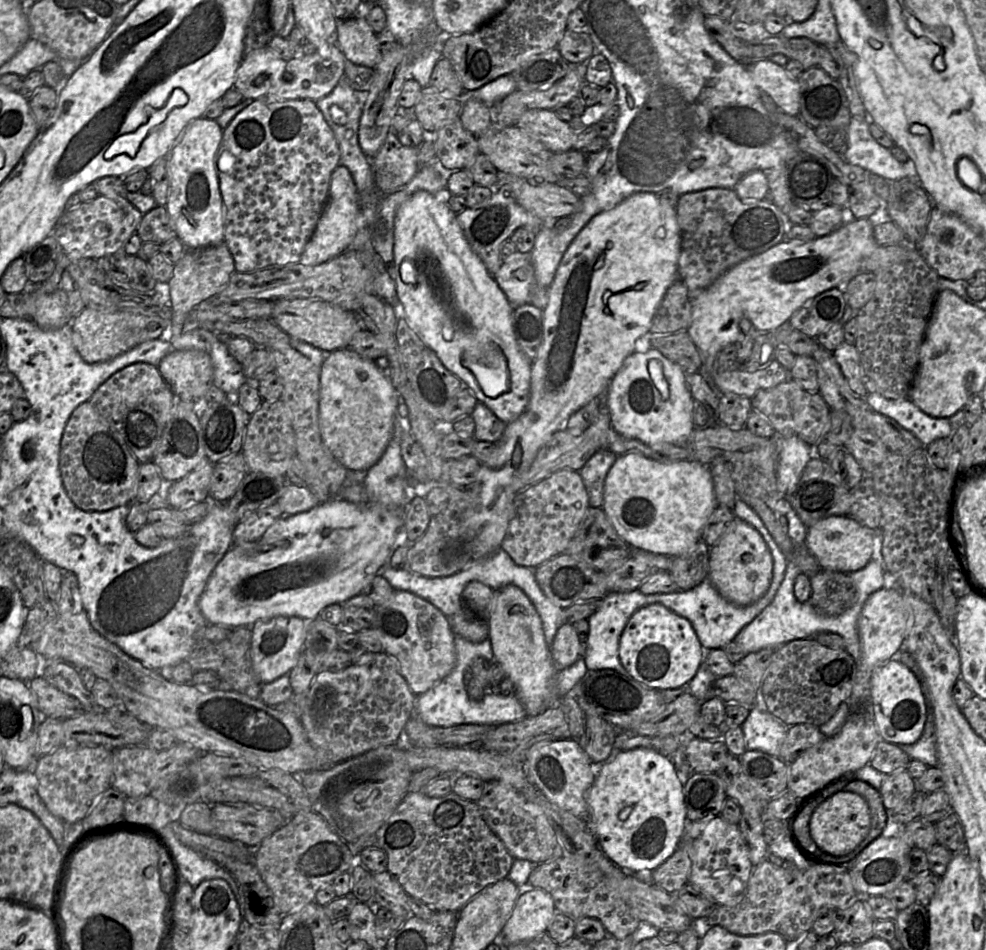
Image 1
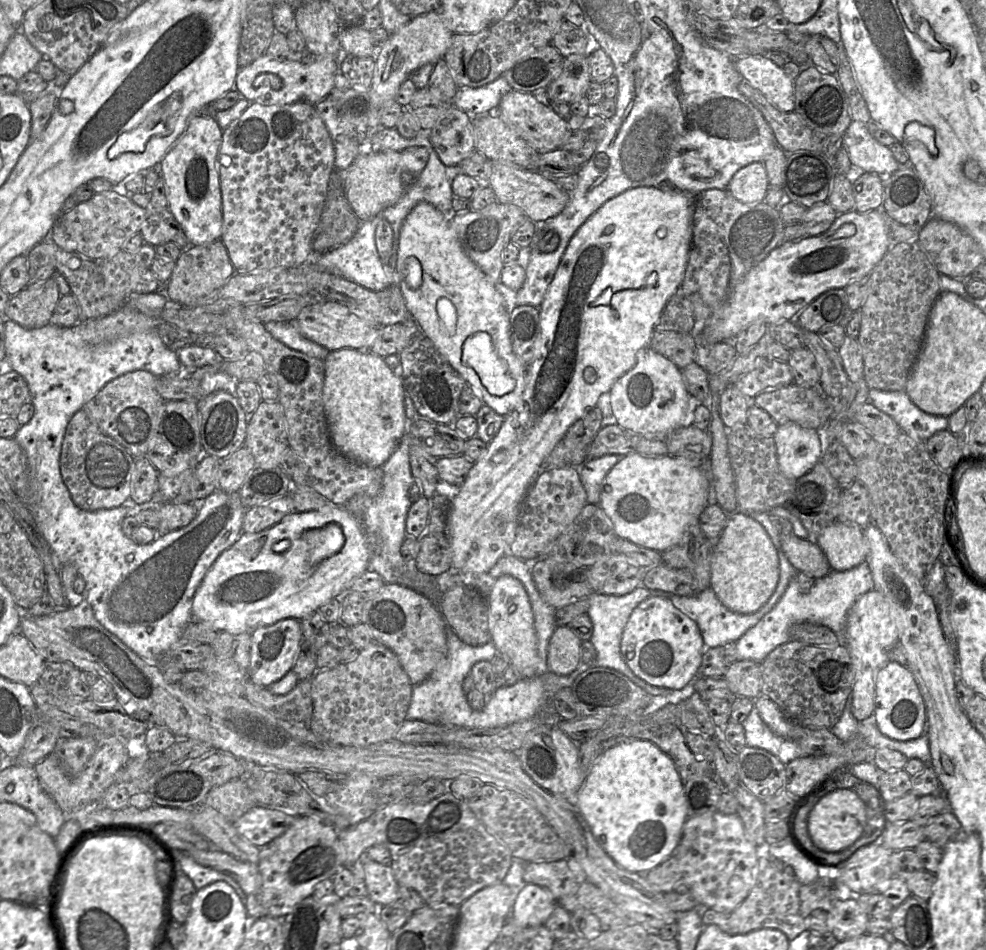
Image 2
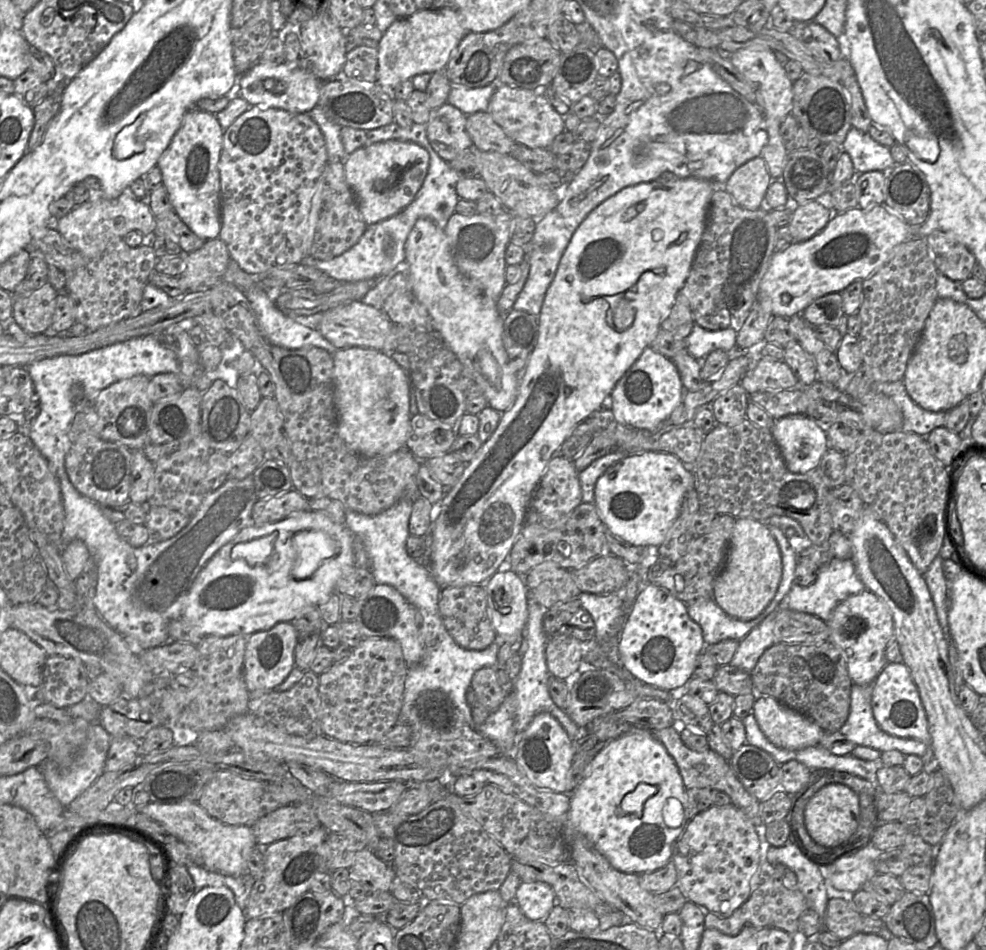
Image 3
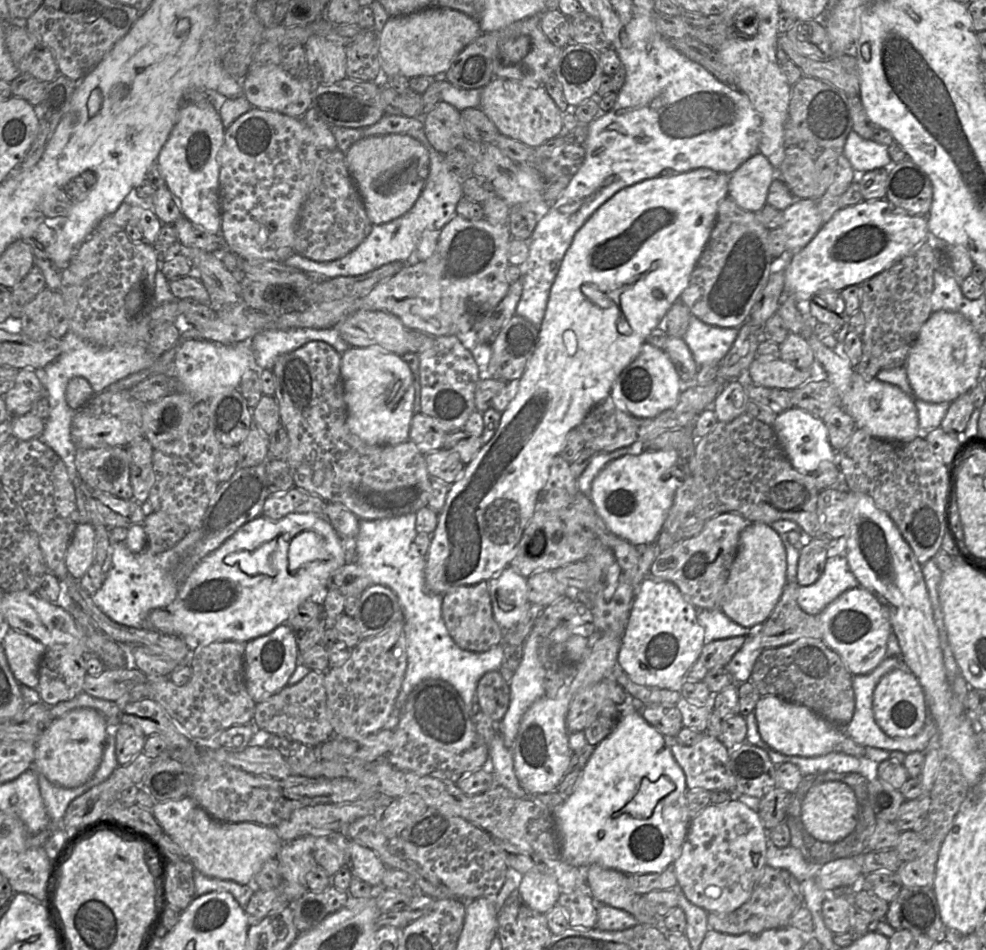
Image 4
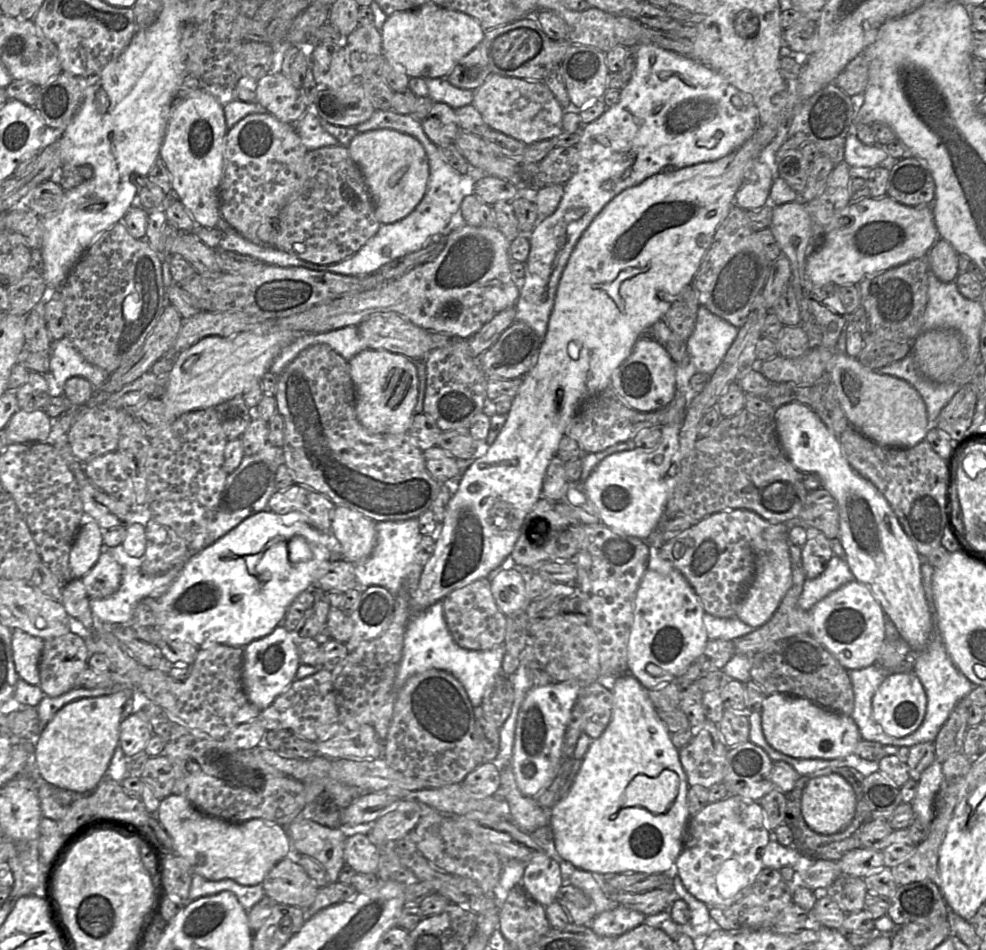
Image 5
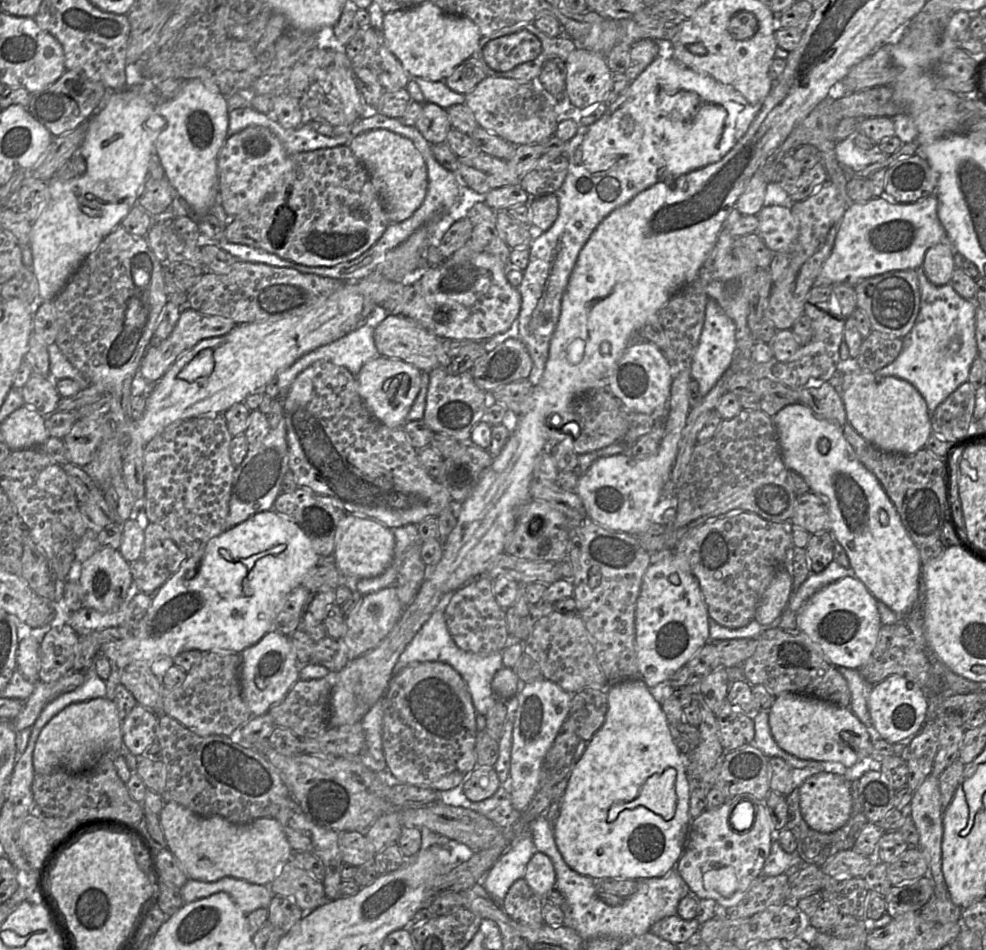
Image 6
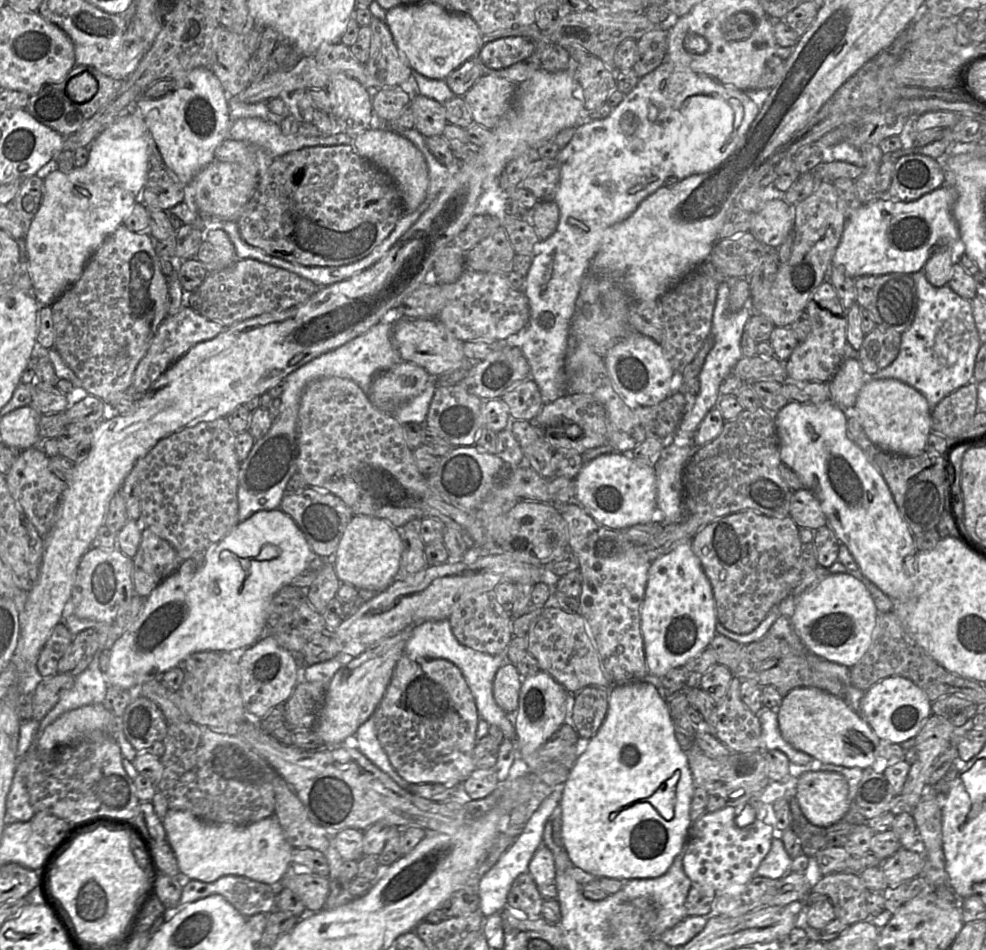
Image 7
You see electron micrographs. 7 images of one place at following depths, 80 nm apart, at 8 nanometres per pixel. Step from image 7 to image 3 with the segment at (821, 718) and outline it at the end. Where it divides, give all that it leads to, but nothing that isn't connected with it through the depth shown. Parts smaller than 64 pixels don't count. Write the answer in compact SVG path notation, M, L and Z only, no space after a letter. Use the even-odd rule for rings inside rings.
M757 695L752 713L766 738L780 748L798 750L819 745L824 733L811 719L771 696Z

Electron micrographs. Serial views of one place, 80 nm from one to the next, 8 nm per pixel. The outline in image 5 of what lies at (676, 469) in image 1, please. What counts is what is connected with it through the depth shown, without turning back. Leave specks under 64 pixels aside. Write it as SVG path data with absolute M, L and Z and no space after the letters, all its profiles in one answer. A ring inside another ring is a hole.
M674 421L662 428L661 441L656 449L643 452L641 449L615 453L605 457L583 483L589 498L598 510L601 522L613 531L646 540L657 527L669 500L674 485L675 466L679 451L679 433L683 423Z

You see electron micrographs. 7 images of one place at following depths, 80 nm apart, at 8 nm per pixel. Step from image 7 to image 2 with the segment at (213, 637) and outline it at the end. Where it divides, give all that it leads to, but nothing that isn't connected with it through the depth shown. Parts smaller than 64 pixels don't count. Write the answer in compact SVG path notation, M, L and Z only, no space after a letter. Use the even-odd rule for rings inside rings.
M330 504L317 511L292 513L267 530L259 533L242 533L236 543L222 552L206 573L194 595L192 604L193 621L200 621L214 628L216 631L229 632L232 634L252 632L258 627L270 626L280 620L288 618L301 621L305 617L318 611L320 606L334 598L341 598L347 591L349 591L352 582L369 568L371 555L372 541L360 522L344 507Z

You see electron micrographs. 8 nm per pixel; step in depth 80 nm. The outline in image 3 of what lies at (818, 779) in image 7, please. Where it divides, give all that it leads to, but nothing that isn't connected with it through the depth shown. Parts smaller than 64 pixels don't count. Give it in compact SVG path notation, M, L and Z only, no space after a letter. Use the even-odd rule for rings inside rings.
M832 783L823 786L807 802L804 826L810 837L824 847L836 847L846 842L856 831L860 807L857 794L848 786Z

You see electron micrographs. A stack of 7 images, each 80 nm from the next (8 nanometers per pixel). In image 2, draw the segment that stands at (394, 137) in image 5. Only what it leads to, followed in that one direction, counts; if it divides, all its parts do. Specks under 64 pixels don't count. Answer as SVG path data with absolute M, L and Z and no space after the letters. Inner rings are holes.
M411 147L400 152L361 152L347 170L340 171L345 196L357 218L361 222L370 220L396 204L421 174L428 160L429 152L424 147Z

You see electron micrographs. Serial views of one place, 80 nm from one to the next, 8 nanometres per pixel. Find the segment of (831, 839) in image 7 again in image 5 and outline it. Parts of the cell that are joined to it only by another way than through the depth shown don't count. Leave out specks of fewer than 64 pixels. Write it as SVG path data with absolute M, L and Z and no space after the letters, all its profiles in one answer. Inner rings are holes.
M829 766L814 772L815 773L813 774L813 777L808 777L808 776L799 777L798 780L796 781L793 790L790 791L789 793L786 793L787 809L786 809L784 823L787 824L787 826L791 829L793 833L793 847L804 857L805 863L811 862L812 860L838 861L848 851L861 847L860 836L862 829L867 823L869 823L872 820L869 806L864 800L864 795L863 795L864 775L861 772L859 772L857 769L849 766L847 767ZM832 773L841 775L852 786L856 796L856 809L853 819L845 829L834 834L823 835L814 832L806 824L801 811L802 794L808 781L810 781L815 777L828 775Z

